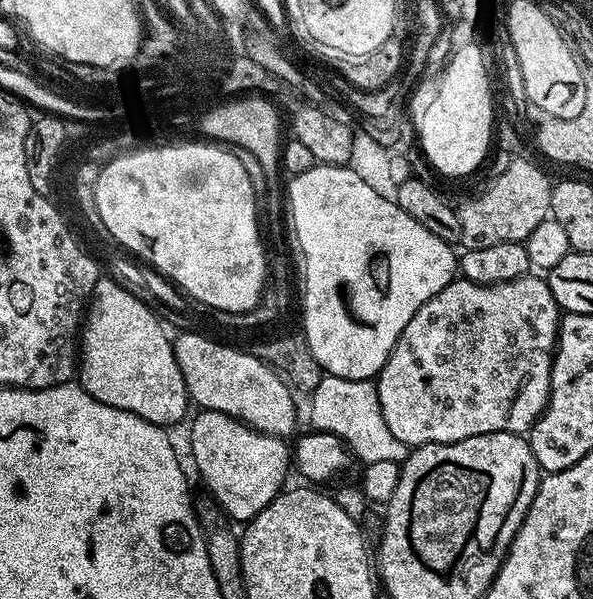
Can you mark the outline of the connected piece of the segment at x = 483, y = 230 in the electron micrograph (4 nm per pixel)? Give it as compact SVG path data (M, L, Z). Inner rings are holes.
M517 159L505 167L505 172L486 189L482 195L466 201L456 208L461 226L462 248L483 249L485 246L499 245L500 242L524 244L535 225L550 218L551 179L548 179L529 159Z

